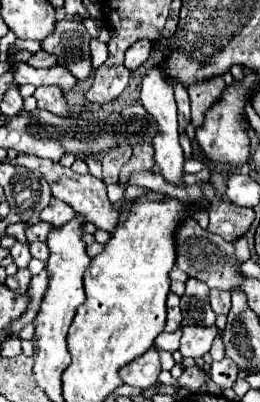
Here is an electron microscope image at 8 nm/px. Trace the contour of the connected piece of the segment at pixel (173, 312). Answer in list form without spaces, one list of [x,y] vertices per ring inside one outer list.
[[[169,294],[167,298],[167,324],[165,324],[165,332],[175,332],[181,328],[181,308],[179,308],[179,296],[177,294]]]

